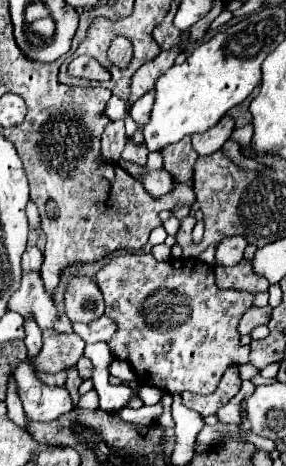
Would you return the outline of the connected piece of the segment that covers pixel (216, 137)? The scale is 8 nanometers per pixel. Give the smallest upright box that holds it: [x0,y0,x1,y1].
[192,116,234,156]

